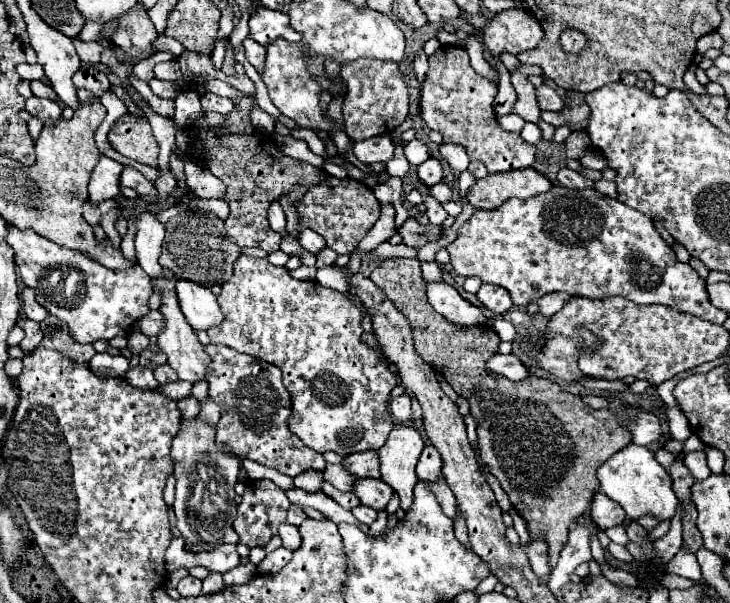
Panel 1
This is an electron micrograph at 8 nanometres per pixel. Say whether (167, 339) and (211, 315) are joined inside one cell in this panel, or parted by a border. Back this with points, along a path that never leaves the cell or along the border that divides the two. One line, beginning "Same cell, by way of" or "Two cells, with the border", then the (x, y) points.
Two cells, with the border (179, 279), (176, 283), (176, 293), (182, 313), (186, 321), (192, 326), (192, 329), (197, 331)

